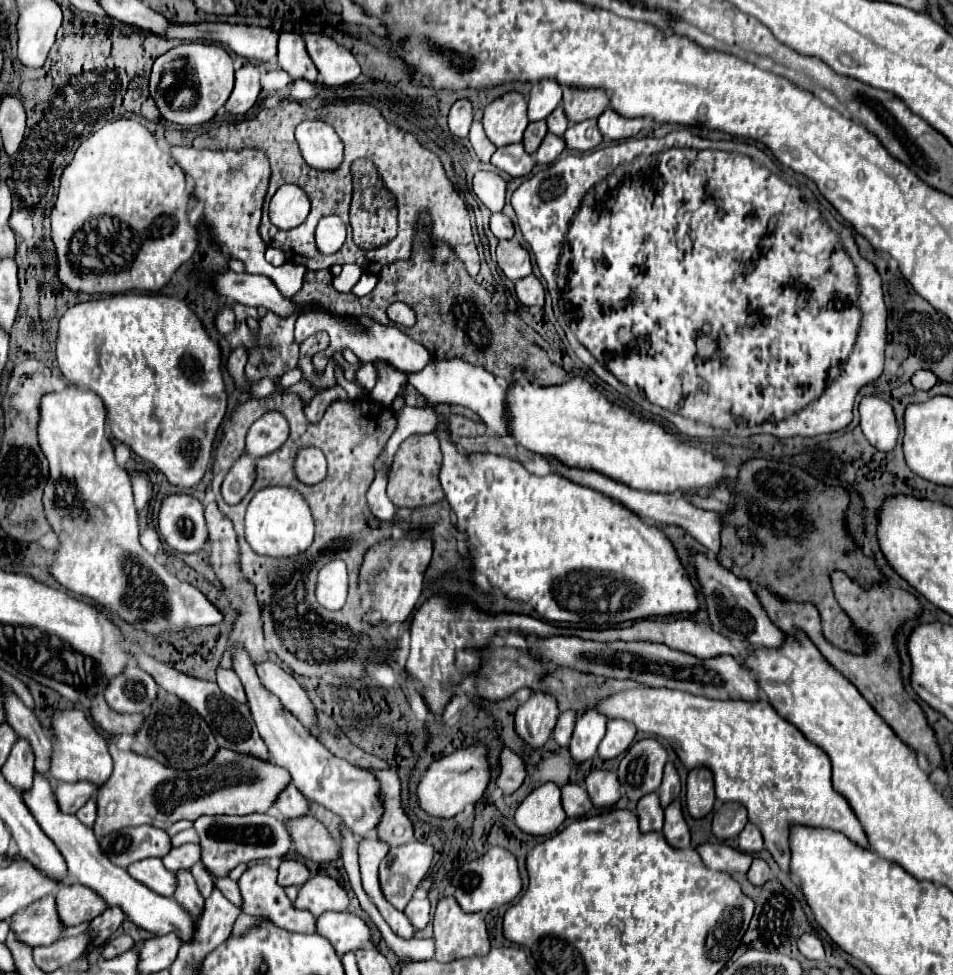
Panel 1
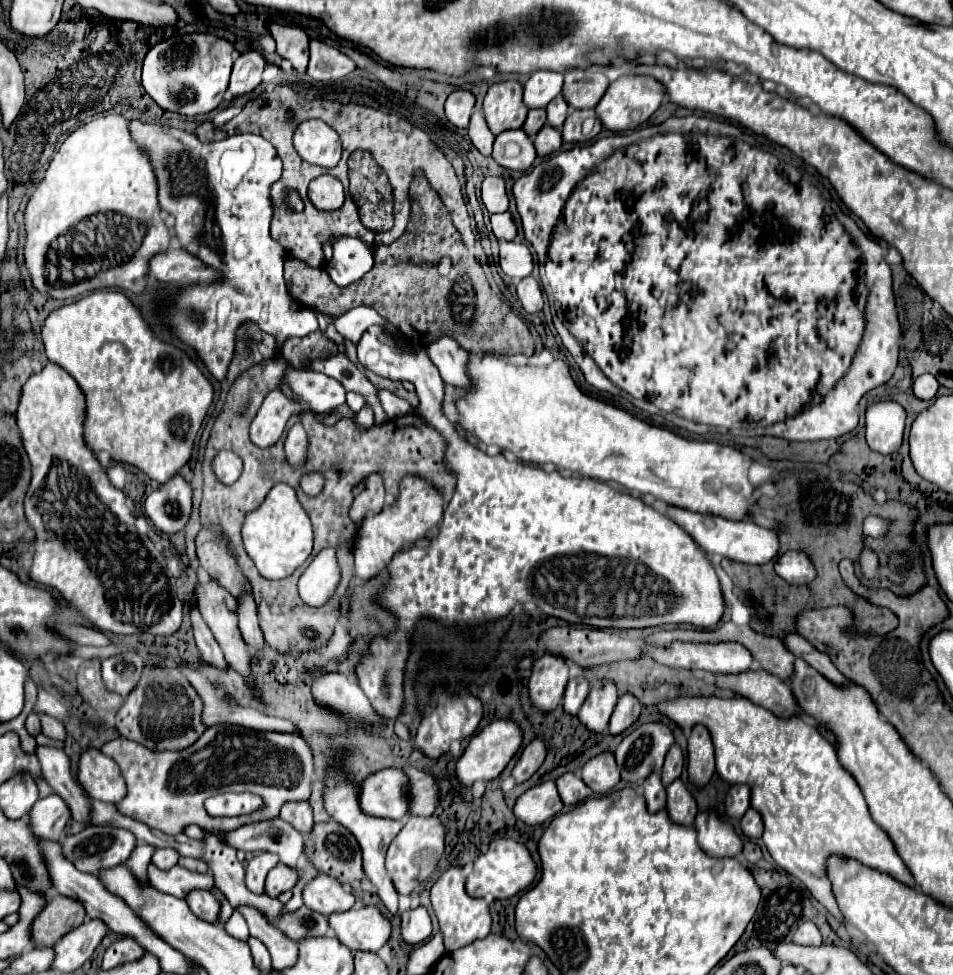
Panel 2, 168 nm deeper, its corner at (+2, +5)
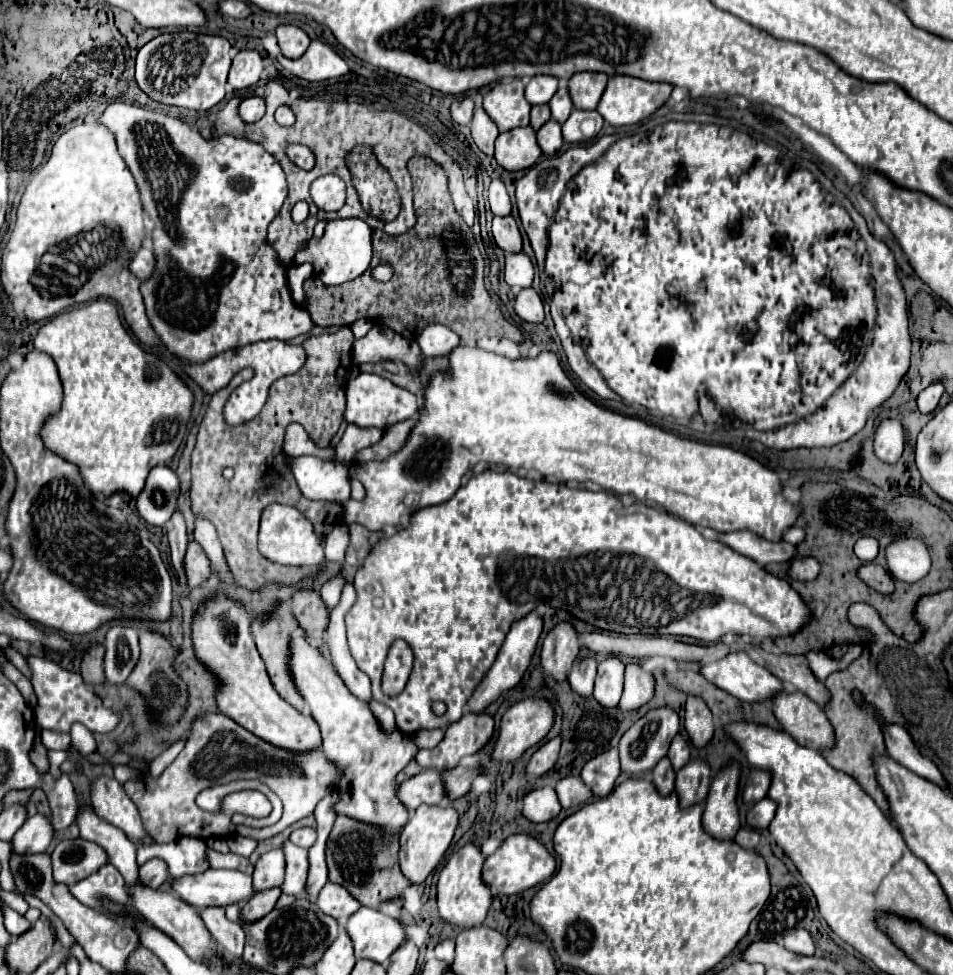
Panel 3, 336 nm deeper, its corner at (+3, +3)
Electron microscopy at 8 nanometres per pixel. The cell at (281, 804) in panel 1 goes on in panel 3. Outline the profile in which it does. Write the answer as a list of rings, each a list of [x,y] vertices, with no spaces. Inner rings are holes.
[[[302,826],[298,830],[294,830],[290,834],[290,840],[296,844],[296,846],[302,846],[302,848],[310,848],[316,840],[316,830],[314,828],[308,828],[308,826]]]

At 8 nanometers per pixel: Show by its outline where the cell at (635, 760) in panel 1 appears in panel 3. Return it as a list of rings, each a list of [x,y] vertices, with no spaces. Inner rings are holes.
[[[654,708],[646,716],[642,716],[636,724],[630,726],[630,730],[624,734],[620,740],[620,768],[626,774],[642,774],[652,770],[662,756],[666,756],[668,746],[672,738],[680,730],[680,720],[678,714],[670,708]]]

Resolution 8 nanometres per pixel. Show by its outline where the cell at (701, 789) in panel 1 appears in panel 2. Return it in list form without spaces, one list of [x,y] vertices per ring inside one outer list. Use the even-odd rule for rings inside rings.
[[[695,724],[689,736],[689,780],[697,786],[705,786],[715,772],[715,752],[709,730],[703,724]]]

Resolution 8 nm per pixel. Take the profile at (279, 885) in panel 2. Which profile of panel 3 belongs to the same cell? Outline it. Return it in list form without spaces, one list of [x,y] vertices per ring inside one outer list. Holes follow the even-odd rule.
[[[282,888],[256,892],[254,898],[250,898],[250,900],[244,904],[244,908],[242,908],[242,920],[254,922],[254,920],[266,916],[266,914],[276,906],[280,894],[282,894]]]

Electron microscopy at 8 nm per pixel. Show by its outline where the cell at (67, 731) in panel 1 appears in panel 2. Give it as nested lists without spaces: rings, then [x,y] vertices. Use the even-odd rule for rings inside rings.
[[[95,748],[81,754],[77,776],[93,800],[119,804],[127,796],[127,786],[119,766]]]

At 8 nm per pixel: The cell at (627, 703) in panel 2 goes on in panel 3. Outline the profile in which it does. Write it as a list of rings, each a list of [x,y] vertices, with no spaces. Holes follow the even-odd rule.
[[[628,664],[626,666],[626,680],[624,680],[624,694],[618,704],[622,712],[634,712],[644,706],[654,696],[654,678],[648,672],[642,672],[640,666]]]

